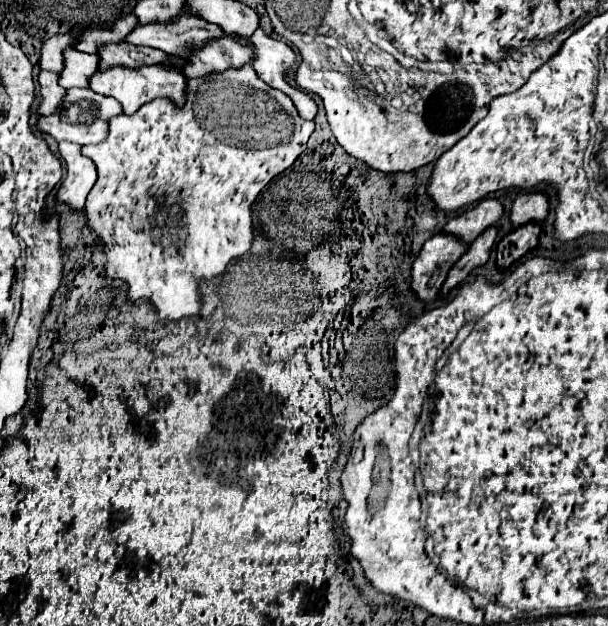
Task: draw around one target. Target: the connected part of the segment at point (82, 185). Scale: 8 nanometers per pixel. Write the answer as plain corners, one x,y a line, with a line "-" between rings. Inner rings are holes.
61,141
59,155
65,161
67,177
59,185
57,201
69,205
73,211
81,211
85,207
85,199
97,179
97,171
93,167
93,163
89,163
89,159
85,155
81,155
81,147
77,143

